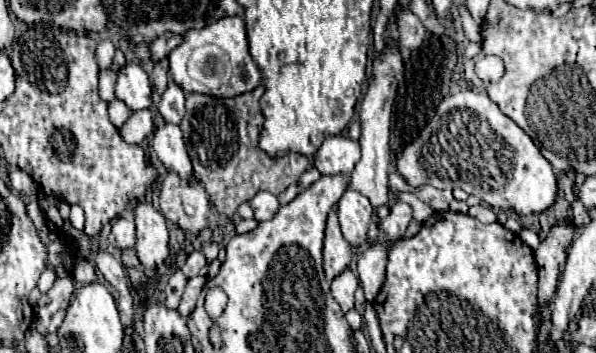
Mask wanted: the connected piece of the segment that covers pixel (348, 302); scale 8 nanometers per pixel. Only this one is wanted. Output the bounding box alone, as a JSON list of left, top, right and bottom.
[332,269,358,313]

